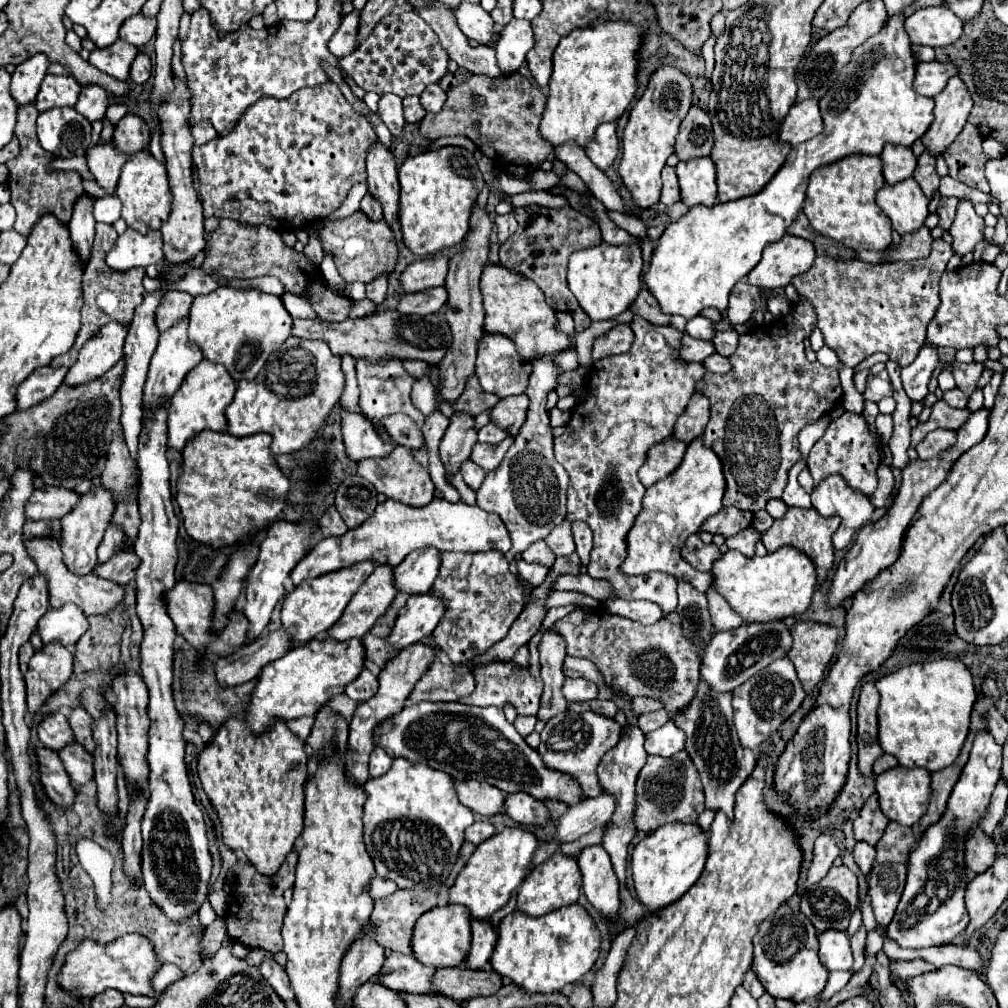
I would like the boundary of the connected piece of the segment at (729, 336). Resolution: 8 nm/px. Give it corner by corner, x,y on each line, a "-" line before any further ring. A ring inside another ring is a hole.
724,331
724,333
714,333
712,343
716,347
716,353
730,357
736,347
738,347
738,333
736,331

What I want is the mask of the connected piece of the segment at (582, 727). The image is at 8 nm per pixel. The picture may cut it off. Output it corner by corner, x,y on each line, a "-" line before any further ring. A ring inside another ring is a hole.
564,711
546,723
544,731
540,733
542,741
540,741
538,753
542,755
544,763
550,769
570,773
582,785
586,797
596,797
602,793
602,787
600,787
598,775
596,775
596,767
598,767
602,755
618,743
620,731
622,731
622,727
612,717
594,713
594,711
586,711
586,713

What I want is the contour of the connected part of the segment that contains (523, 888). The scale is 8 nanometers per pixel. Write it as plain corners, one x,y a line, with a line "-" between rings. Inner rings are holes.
556,851
550,859
540,863
540,867
534,867
528,873
528,877
524,879
524,883
520,885
518,895
516,895
516,909
522,913
528,913
530,917
542,917
564,905
576,903
578,895
580,895
580,887
582,887
582,873
576,863
576,857

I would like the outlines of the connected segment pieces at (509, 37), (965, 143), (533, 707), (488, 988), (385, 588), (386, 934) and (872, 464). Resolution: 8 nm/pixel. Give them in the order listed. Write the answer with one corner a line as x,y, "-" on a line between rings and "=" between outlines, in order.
514,17
508,25
504,25
500,41
496,43
496,57
500,69
504,73
518,71
532,45
534,45
534,35
530,21
=
966,123
952,147
944,153
944,159
952,179
988,193
990,187
984,177
984,165
988,159
982,153
982,141
984,137
980,135
976,126
=
520,647
508,663
490,663
486,667
480,667
480,671
476,669
476,673
474,673
476,691
472,695
460,699
460,701
468,703
468,705
478,705
478,707
494,705
498,709
512,705
518,715
536,715
540,709
540,697
542,697
542,689
544,689
542,681
534,679
528,671
524,671
524,675
514,675
514,671
512,671
514,665
528,667
528,647
=
462,967
438,969
434,975
432,991
448,995
456,1001
466,1001
480,995
494,995
502,987
500,975
496,971
472,971
=
376,565
374,573
364,581
364,587
360,587
360,591
352,597
352,603
348,603
348,611
344,611
336,627
330,627
328,637
342,641
364,637
372,629
376,619
382,617
390,607
396,593
398,589
394,585
392,565
=
398,889
396,893
380,899
374,903
374,913
370,925
376,927
376,941
384,945
386,949
400,951
406,955
412,955
412,931
420,915
424,915
428,909
436,907
436,893
426,889
=
844,411
838,419
834,419
830,423
826,433
810,449
810,453
808,453
808,471
814,479
814,487
818,487
818,483
822,479
830,477
830,475
840,475
840,477
844,477
844,481
852,489
858,489
860,493
870,497
872,491
878,485
876,469
878,469
880,461
882,461
882,457
880,457
878,441
870,433
866,419
862,415
854,415
854,413

